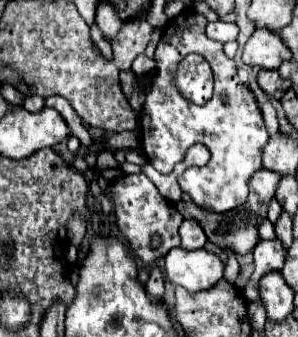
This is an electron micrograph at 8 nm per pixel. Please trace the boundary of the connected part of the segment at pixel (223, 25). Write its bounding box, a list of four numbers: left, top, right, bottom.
[206,21,238,43]

